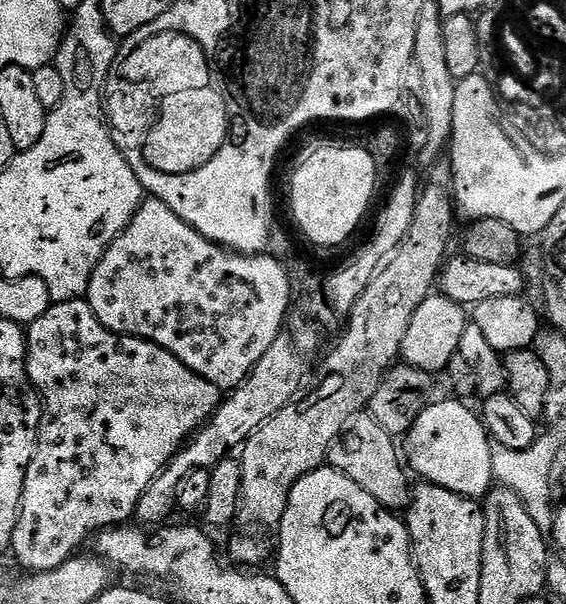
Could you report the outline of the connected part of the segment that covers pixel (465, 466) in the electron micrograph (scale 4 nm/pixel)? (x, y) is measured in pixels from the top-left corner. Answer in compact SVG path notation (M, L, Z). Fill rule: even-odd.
M459 399L450 400L436 400L428 405L425 411L421 411L421 415L417 415L417 423L413 423L413 427L405 438L405 444L407 444L405 461L412 470L415 468L423 476L420 478L424 482L440 485L462 497L482 499L493 488L493 478L491 476L491 446L493 441L488 434L486 425L481 420L480 414L476 410L474 413L467 406L470 404Z

